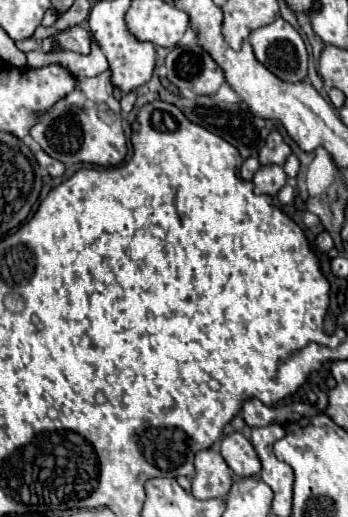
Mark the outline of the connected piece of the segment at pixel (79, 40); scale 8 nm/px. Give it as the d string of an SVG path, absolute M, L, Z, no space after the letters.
M75 25L75 27L67 27L65 31L61 31L59 35L55 37L47 37L43 39L43 51L51 51L53 43L59 43L61 49L71 49L75 53L81 53L81 55L89 55L91 51L91 33L85 31L81 25Z

